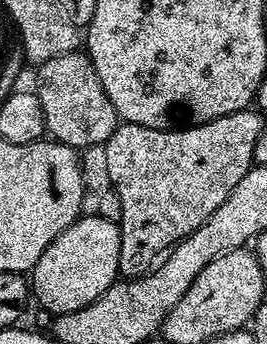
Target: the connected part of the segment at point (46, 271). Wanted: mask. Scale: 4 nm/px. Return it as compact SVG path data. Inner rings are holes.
M98 214L80 215L75 223L62 232L41 254L29 273L29 288L39 301L38 307L51 313L72 312L89 306L120 275L119 226L114 220L106 220Z

